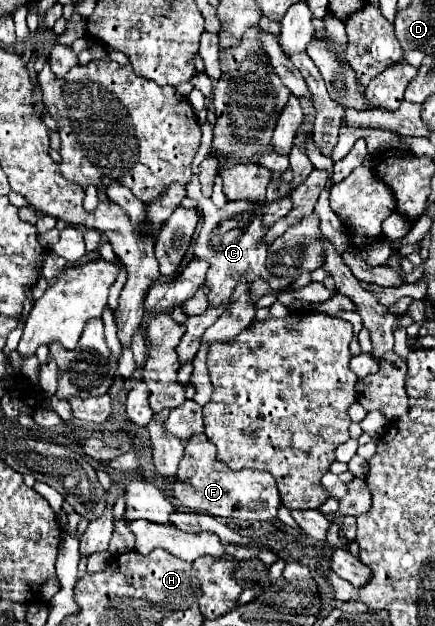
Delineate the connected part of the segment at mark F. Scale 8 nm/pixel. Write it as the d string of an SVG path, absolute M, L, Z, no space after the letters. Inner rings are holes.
M205 434L191 436L185 444L185 456L179 464L173 496L189 510L203 512L209 516L221 518L239 518L239 520L271 520L277 514L281 504L277 484L269 472L261 470L239 470L233 472L225 468L215 456L215 444L205 438Z

